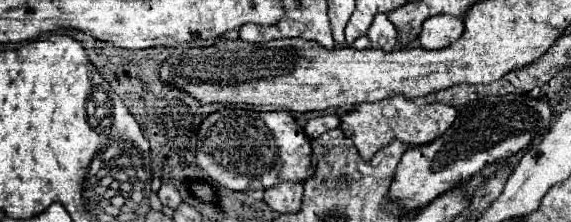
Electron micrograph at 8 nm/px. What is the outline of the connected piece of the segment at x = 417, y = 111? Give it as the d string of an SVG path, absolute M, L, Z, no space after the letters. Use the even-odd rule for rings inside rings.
M396 95L382 103L358 103L352 111L346 111L340 115L340 129L346 137L354 141L354 145L360 151L360 157L364 161L370 161L374 151L390 143L390 139L398 137L408 145L426 143L426 139L434 139L434 135L442 135L442 131L446 131L446 127L450 127L454 119L456 119L456 109L450 105L444 105L444 103L416 105L412 99L404 95ZM384 105L390 105L392 117L390 113L384 113Z

